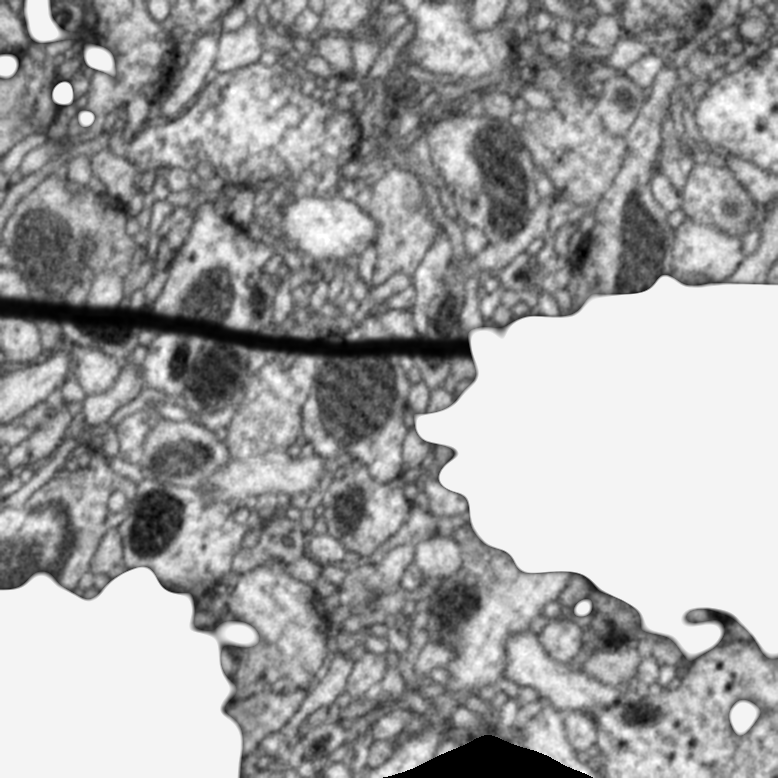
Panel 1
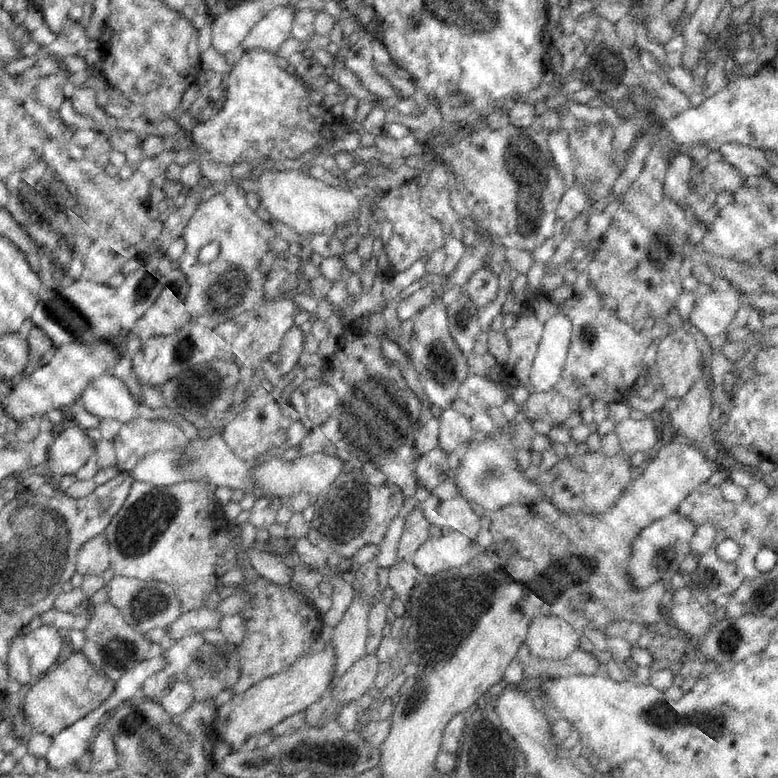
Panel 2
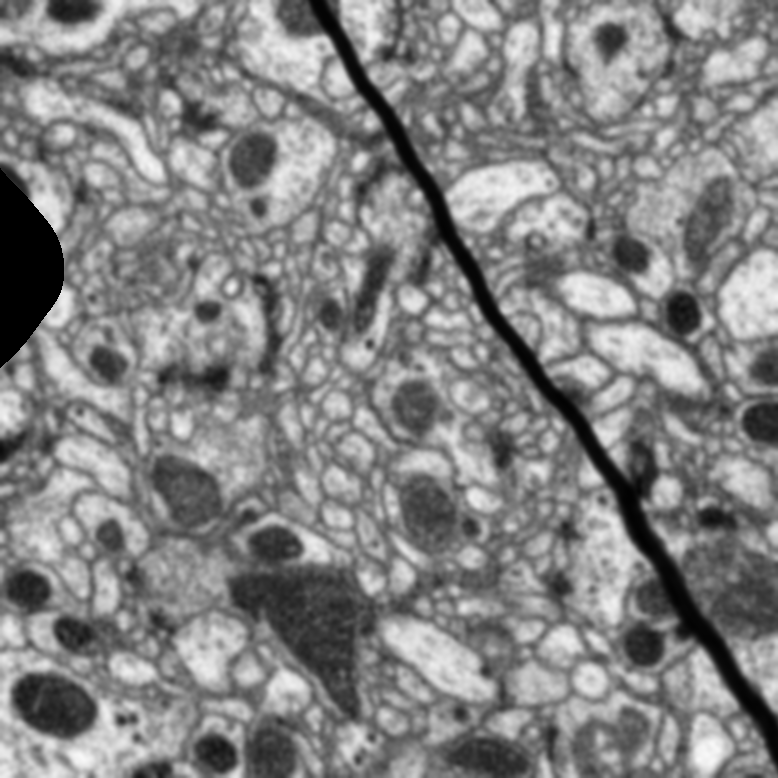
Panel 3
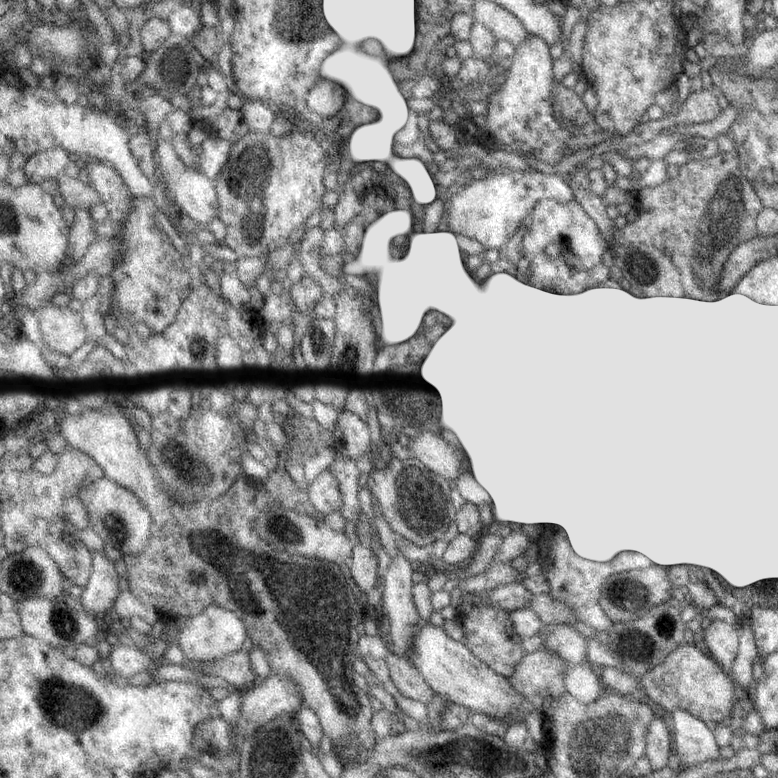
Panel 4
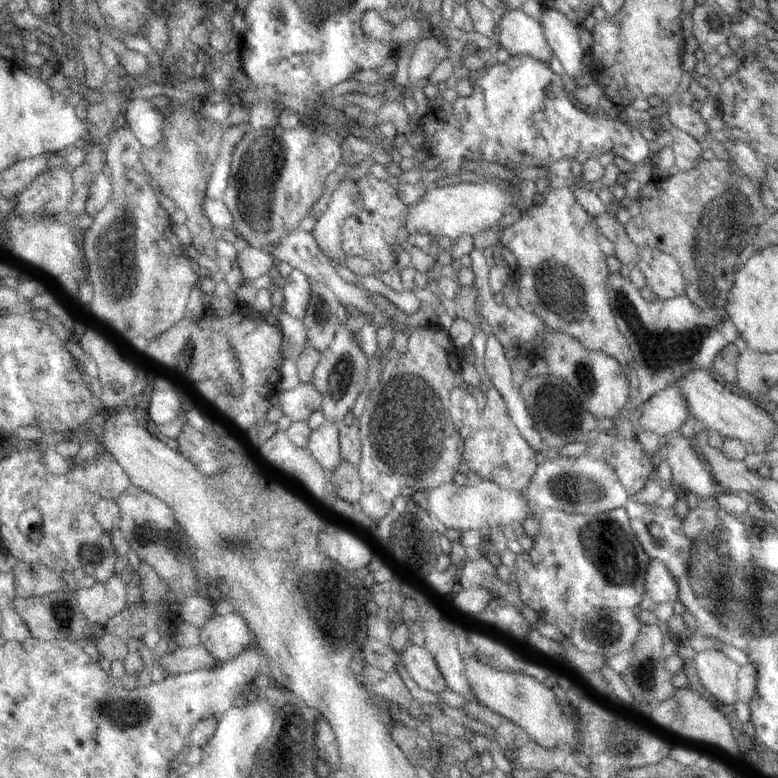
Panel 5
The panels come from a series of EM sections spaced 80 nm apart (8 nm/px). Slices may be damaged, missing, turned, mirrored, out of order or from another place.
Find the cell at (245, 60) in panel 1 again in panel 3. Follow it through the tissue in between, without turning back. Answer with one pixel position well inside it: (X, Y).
(478, 13)

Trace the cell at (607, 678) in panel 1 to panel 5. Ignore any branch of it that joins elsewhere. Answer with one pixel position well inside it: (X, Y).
(184, 660)

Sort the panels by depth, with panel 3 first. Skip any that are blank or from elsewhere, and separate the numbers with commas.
3, 4, 2, 5, 1

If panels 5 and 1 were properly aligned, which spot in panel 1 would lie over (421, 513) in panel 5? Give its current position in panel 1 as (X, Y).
(344, 479)

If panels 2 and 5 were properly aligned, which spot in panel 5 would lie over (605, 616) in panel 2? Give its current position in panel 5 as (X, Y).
(192, 593)

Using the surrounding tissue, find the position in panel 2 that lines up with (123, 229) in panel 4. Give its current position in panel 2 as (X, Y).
(663, 217)

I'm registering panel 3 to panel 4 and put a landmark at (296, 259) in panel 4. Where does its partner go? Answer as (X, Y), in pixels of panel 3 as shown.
(311, 234)

